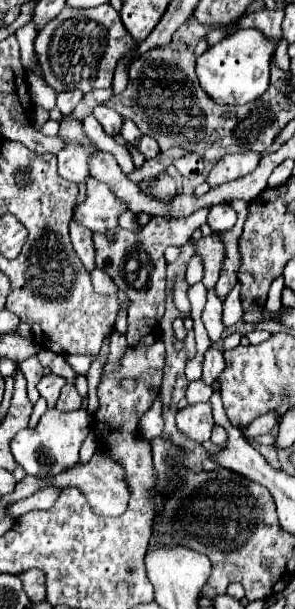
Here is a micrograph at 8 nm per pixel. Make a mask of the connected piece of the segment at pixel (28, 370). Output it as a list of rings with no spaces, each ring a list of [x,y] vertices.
[[[29,357],[29,359],[25,359],[25,361],[19,363],[19,369],[21,369],[21,373],[23,373],[25,379],[27,379],[29,401],[37,403],[37,399],[39,399],[39,391],[37,391],[35,385],[37,385],[37,381],[43,377],[43,367],[41,367],[41,363],[37,361],[37,357]]]

